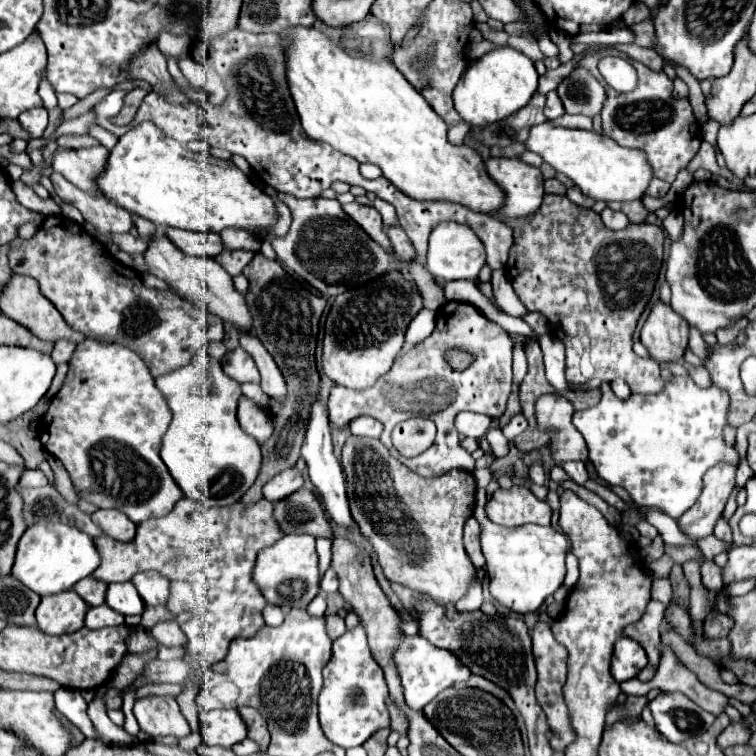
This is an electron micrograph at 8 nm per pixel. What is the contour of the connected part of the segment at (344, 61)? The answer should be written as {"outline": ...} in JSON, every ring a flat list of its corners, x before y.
{"outline":[[290,28,284,34,290,38,286,44,288,84,302,128,312,140,322,140,358,162,380,166,384,178,414,200,446,200,484,214,500,210,504,204,504,190,488,176,482,156,472,146,454,146,448,142,446,122,428,106,422,94,406,82,391,59,378,64,364,58,354,58,314,28]]}

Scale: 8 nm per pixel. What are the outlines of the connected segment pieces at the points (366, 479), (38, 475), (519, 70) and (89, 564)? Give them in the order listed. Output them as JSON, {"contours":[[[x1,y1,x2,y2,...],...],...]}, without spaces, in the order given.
{"contours":[[[350,436,344,444,342,468,346,474,352,518,360,526,362,534,372,542,386,578,390,582,398,582,402,586,408,586,410,590,426,594,438,604,454,604,462,596,466,596,476,568,462,546,462,526,468,516,474,514,474,476,464,470,452,470,440,478,420,478,396,458,392,458,388,448,380,440,360,436]],[[24,470,24,474,20,476,20,482,18,482,20,488,40,488,46,484,48,484,48,480,42,474,42,470]],[[494,48,468,66,462,80,454,88,454,108,470,126,486,126,508,118,528,104,538,88,538,72,534,62,514,48]],[[56,522,56,524,30,526,22,534,10,574,32,592,40,596,50,596,70,590,78,580,90,576,98,564,100,554,94,546,94,540,88,538,88,534,84,534,82,530,76,530,74,526]]]}

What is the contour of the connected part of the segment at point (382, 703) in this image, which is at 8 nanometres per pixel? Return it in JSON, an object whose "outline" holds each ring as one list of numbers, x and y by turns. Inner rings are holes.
{"outline":[[362,626,346,630,338,640,334,640,332,650,332,660,322,670,324,684,318,696,320,724,330,742,342,748,352,748,364,744,380,728,390,726,390,712,386,706,388,686,382,668,370,654]]}

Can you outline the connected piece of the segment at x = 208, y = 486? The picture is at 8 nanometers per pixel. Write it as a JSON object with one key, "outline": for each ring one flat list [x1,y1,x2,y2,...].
{"outline":[[202,348,192,356,190,364,156,378,156,386,172,412,160,456,184,496,198,500,206,508,238,502,254,484,262,464,260,444,236,420,236,404,242,396,240,384,228,378,220,362]]}

